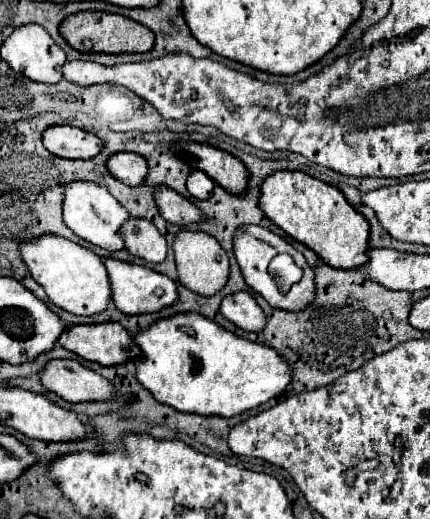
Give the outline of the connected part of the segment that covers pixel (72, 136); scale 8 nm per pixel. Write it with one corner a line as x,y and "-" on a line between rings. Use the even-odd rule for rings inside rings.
56,125
44,131
44,145
64,159
92,159
102,151
104,141
84,129

